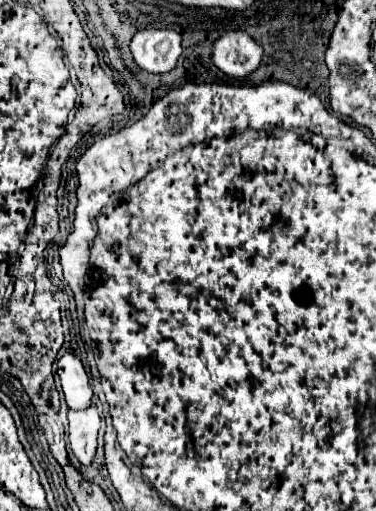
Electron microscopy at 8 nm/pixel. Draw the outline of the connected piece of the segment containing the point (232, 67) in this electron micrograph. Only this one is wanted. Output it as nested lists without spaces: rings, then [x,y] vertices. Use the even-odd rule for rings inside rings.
[[[231,30],[213,42],[211,60],[221,72],[233,78],[245,78],[259,68],[261,56],[261,46],[247,32]]]

